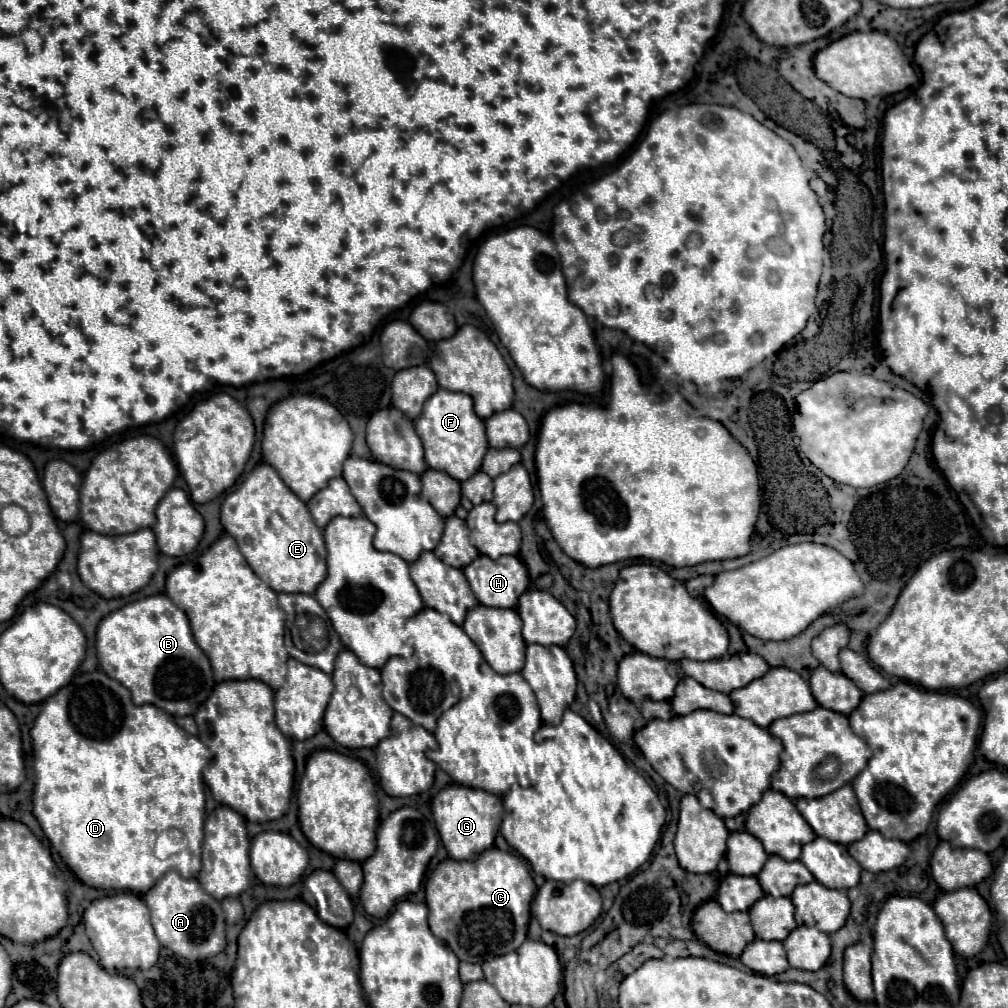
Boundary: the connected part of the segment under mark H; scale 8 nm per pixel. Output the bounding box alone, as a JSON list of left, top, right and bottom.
[464,556,528,608]

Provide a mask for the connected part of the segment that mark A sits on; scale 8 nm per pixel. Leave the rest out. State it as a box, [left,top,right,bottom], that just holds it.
[142,870,226,960]

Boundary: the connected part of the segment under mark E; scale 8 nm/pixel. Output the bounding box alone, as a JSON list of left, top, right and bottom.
[222,462,326,594]

